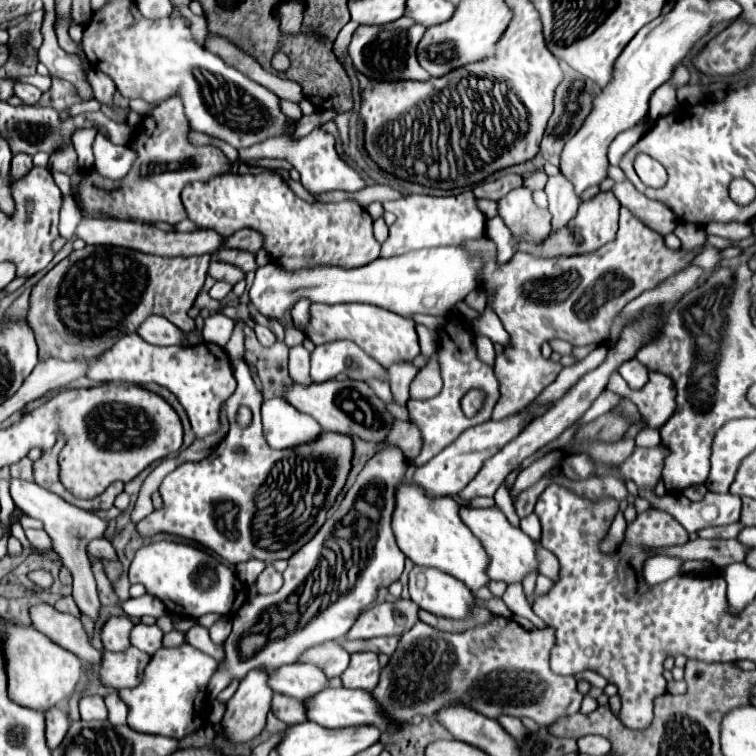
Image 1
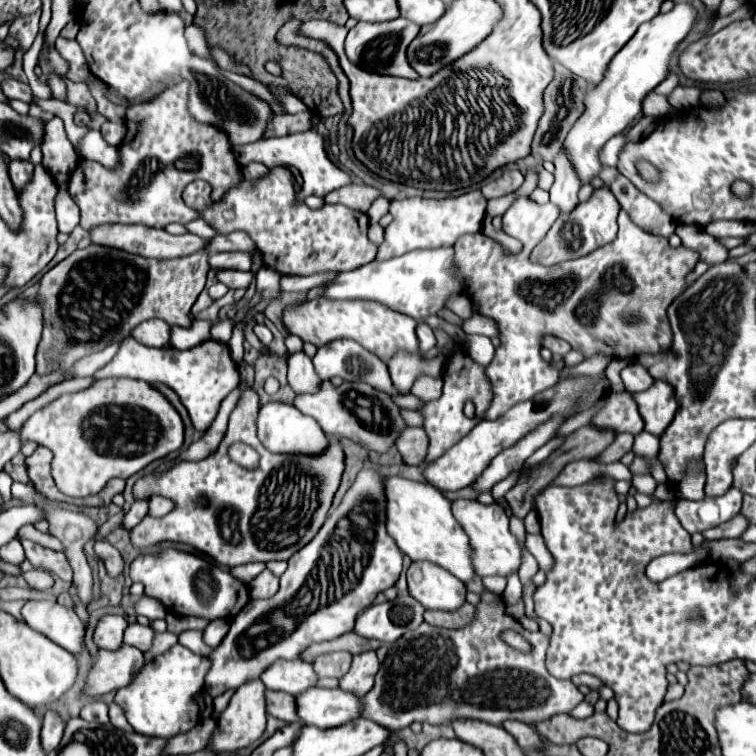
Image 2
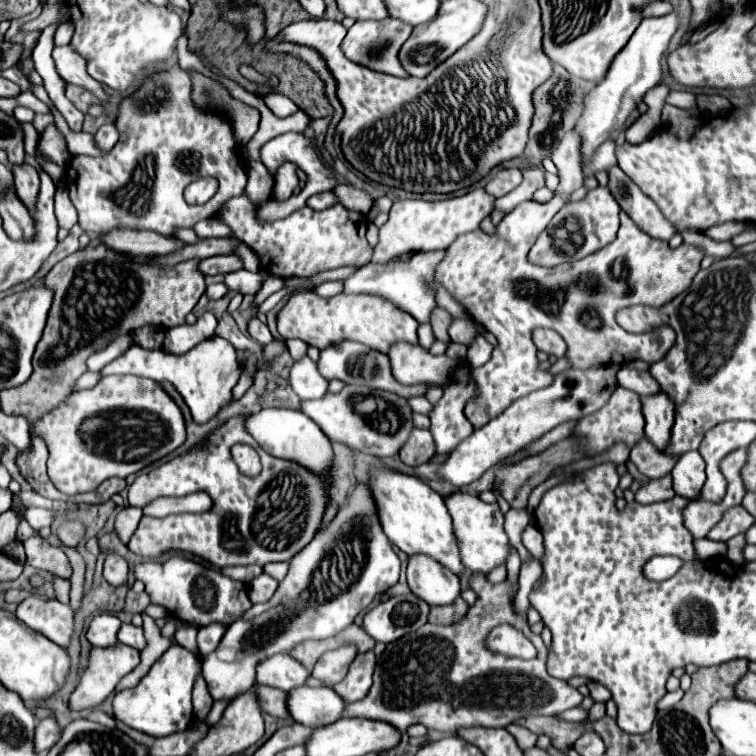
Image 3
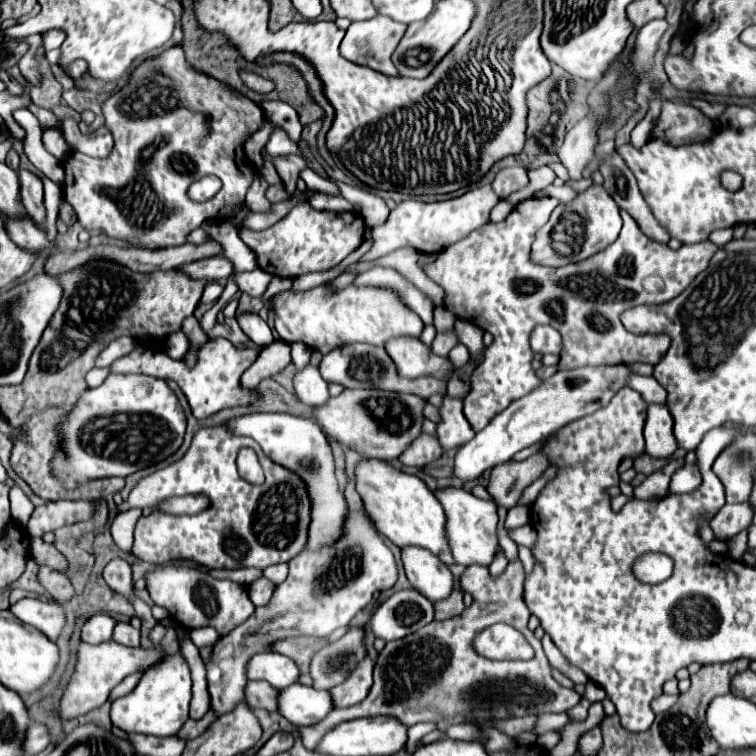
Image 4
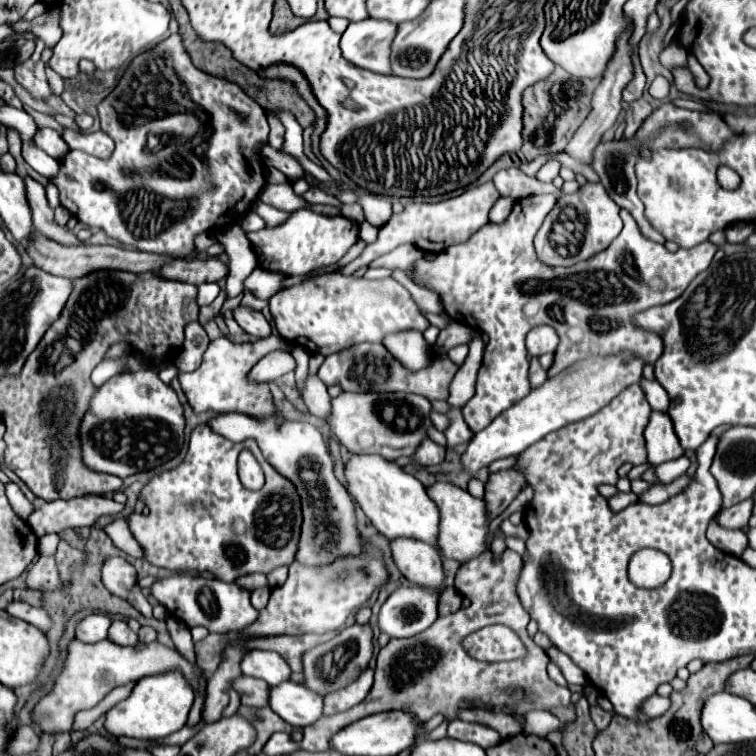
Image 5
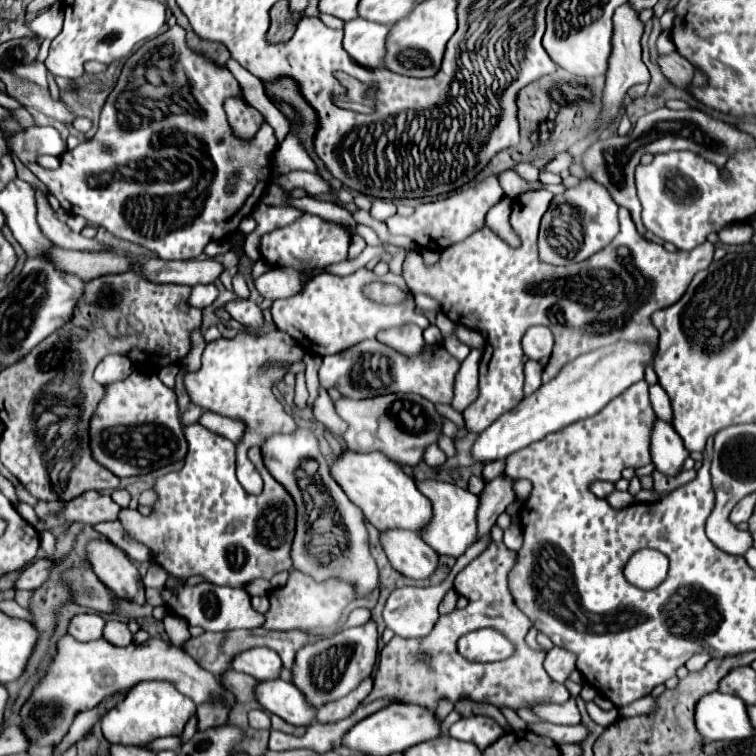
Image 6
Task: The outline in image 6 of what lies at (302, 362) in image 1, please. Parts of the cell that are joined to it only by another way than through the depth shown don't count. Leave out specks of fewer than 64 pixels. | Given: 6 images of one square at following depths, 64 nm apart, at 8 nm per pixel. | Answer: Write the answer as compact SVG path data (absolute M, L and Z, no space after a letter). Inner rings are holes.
M318 388L318 398L312 404L312 414L318 422L322 422L328 430L332 430L334 434L340 436L340 428L344 428L344 424L340 424L340 418L334 412L334 404L326 392L326 388Z

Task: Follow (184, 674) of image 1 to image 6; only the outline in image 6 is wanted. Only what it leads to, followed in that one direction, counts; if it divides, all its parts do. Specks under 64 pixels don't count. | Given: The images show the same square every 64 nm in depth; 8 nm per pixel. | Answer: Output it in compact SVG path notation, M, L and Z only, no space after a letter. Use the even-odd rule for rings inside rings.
M148 680L136 684L128 692L128 696L104 716L102 732L106 740L110 740L112 744L142 746L160 736L180 736L184 724L194 712L196 712L196 704L192 704L192 698L184 696L172 682Z

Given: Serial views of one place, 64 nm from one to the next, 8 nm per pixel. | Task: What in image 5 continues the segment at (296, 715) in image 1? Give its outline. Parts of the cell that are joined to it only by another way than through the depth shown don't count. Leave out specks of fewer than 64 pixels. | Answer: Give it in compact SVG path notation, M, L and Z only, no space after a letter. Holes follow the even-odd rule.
M240 676L240 680L236 680L236 690L240 692L244 706L254 706L254 708L268 706L270 686L264 684L264 680Z

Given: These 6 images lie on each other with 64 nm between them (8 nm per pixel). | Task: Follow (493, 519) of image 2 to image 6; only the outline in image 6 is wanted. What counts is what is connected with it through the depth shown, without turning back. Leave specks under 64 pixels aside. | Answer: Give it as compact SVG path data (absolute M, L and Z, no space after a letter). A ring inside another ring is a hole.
M440 480L418 482L418 488L432 502L434 508L432 524L428 526L428 532L424 532L424 542L430 544L438 554L454 558L462 556L472 544L478 542L478 504L480 504L478 496L464 488L458 488L456 484Z

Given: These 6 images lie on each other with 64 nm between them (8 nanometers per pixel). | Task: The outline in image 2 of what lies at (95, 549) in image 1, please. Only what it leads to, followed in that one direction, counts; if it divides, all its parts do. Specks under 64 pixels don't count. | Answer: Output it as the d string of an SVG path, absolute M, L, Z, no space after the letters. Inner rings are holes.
M96 540L94 542L94 552L100 560L104 560L104 564L108 564L108 574L110 576L118 576L124 568L124 562L122 562L122 556L120 552L108 544L108 542L102 542L102 540Z

